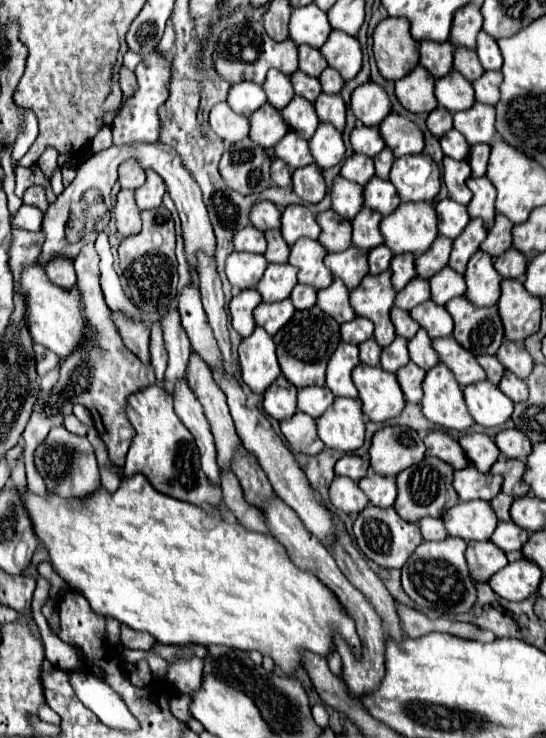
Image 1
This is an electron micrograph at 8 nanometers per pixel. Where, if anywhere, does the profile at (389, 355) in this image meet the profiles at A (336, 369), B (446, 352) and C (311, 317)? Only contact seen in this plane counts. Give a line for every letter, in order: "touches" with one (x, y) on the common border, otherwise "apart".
A: apart
B: apart
C: apart

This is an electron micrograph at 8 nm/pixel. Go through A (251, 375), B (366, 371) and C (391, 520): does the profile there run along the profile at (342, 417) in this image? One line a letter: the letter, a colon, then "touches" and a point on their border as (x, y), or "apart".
A: apart
B: touches (362, 408)
C: apart

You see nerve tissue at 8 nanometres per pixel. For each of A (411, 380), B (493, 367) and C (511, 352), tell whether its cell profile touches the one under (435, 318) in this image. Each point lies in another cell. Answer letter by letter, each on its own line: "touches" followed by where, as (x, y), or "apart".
A: apart
B: apart
C: apart

